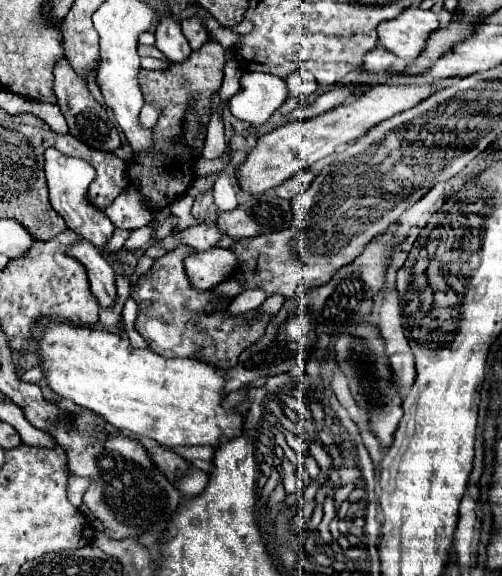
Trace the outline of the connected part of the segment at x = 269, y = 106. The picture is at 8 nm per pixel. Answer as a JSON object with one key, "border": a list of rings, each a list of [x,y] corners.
{"border":[[[244,73],[240,91],[230,99],[230,113],[250,125],[266,123],[286,101],[286,83],[268,73]]]}

